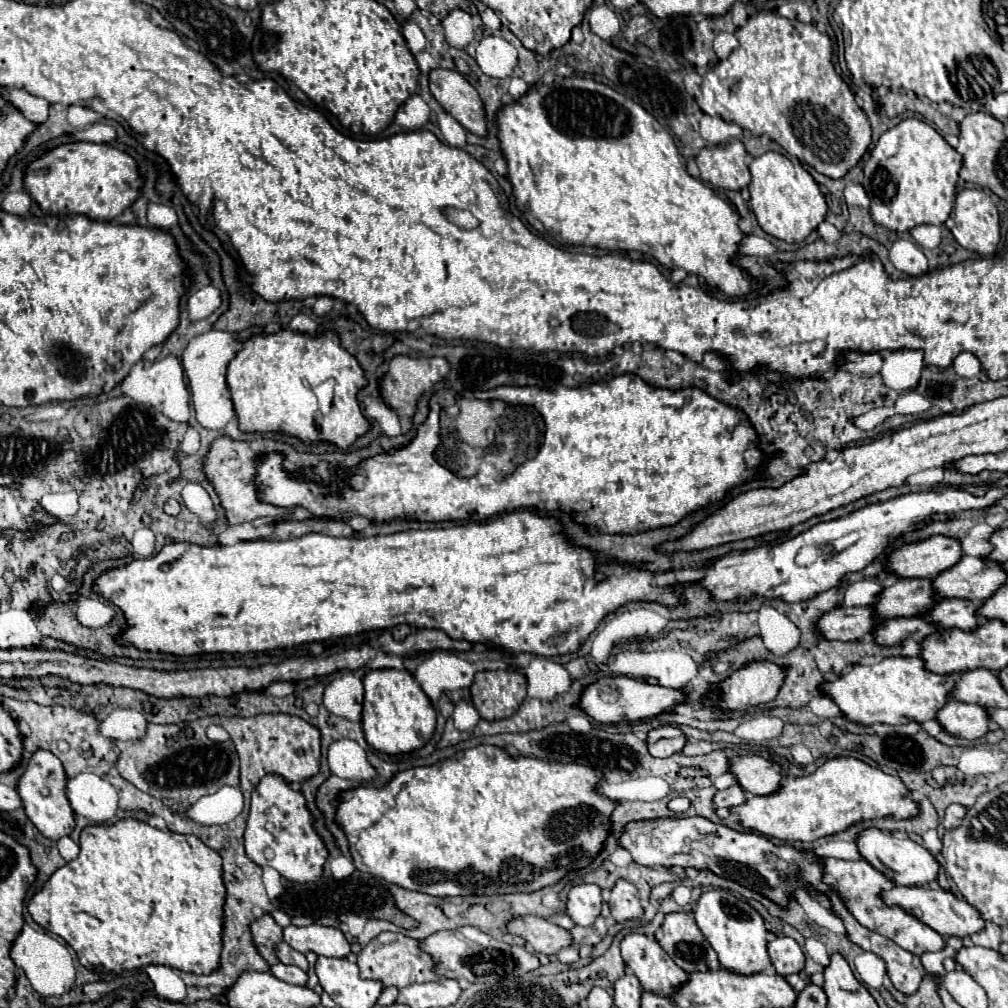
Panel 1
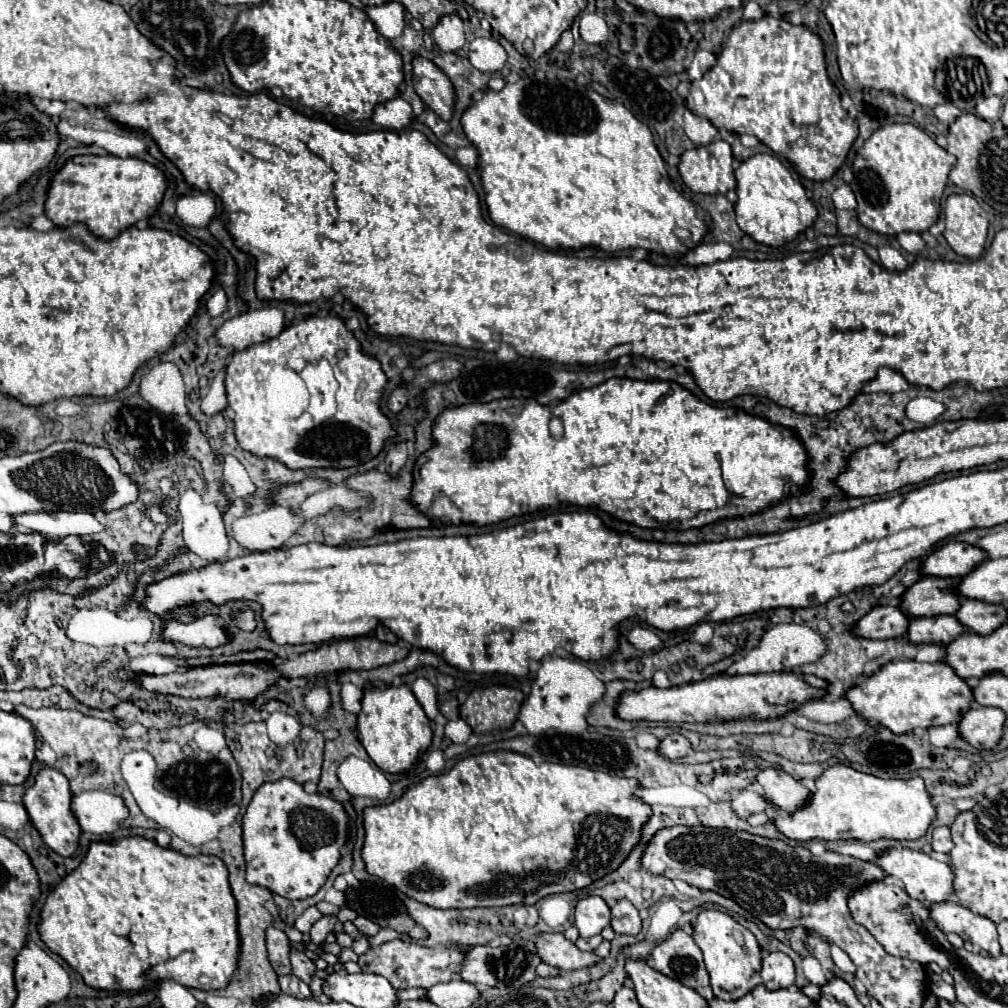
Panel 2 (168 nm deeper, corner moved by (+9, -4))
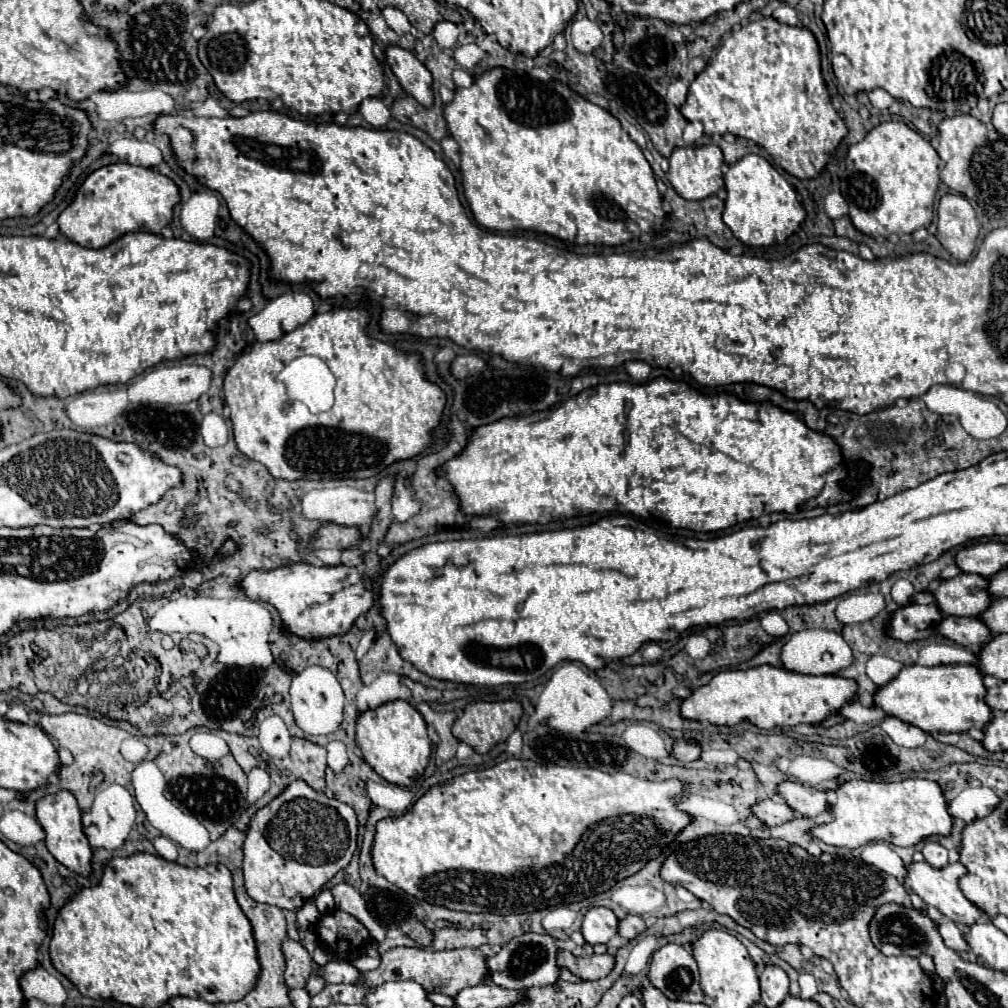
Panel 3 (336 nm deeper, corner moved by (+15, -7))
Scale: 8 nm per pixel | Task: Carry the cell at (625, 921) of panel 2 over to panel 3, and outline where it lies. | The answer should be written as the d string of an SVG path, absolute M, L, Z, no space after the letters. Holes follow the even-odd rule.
M629 914L625 916L623 920L619 920L619 936L627 938L627 940L633 940L637 938L639 934L643 934L647 930L647 924L641 916L635 916L635 914Z

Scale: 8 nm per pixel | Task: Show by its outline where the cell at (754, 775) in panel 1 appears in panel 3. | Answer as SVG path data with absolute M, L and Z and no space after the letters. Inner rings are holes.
M783 782L783 784L779 784L777 792L799 816L817 818L819 814L829 810L827 794L819 792L811 786L803 786L799 782Z

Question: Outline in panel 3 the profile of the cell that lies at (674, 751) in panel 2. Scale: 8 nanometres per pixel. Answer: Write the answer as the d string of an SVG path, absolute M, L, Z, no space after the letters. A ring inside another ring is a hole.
M677 740L673 746L673 756L681 762L693 762L701 756L701 746L693 740Z

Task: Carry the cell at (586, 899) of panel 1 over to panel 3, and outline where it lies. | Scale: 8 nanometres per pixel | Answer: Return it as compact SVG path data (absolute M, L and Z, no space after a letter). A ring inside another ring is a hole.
M603 906L591 908L585 914L581 934L591 946L607 944L613 936L617 936L617 924L619 924L619 918L609 908L603 908Z

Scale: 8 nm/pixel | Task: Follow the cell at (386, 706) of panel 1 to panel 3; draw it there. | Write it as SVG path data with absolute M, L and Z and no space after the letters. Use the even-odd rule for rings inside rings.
M405 700L387 702L375 710L367 710L357 718L357 746L367 764L387 782L411 786L423 772L431 756L431 742L423 716Z

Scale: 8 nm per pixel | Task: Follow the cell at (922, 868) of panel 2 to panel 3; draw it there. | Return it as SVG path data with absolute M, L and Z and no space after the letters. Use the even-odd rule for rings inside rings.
M919 862L919 864L911 864L909 870L907 870L907 876L905 876L905 886L909 886L927 906L933 906L937 908L941 914L945 914L947 918L951 918L953 922L957 922L959 926L971 926L975 924L981 916L985 916L973 902L969 902L965 898L965 894L961 892L959 888L959 880L965 876L965 866L961 862L955 862L955 864L949 864L941 870L935 870L931 868L927 862Z

